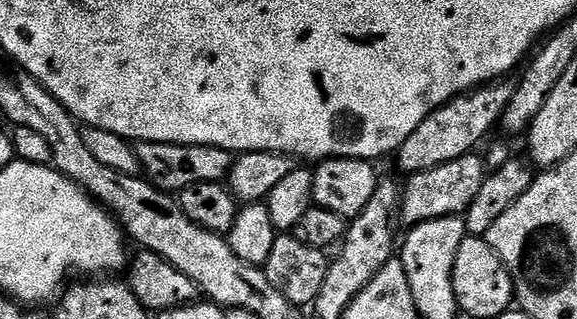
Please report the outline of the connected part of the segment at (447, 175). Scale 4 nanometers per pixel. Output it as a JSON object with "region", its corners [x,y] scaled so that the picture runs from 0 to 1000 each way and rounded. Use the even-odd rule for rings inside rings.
{"region":[[[830,483],[801,489],[785,508],[771,508],[771,520],[757,520],[750,533],[718,542],[712,564],[695,602],[695,690],[705,708],[730,696],[744,696],[750,683],[773,677],[802,677],[809,652],[827,621],[837,580],[837,561],[846,552],[839,492]]]}

